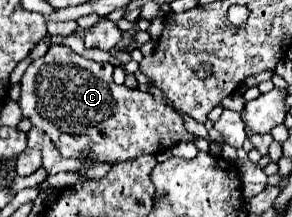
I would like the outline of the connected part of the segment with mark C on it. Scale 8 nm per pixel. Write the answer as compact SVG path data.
M52 46L42 58L34 60L22 76L22 90L18 100L22 118L30 120L34 128L48 134L62 156L80 156L86 148L90 148L98 162L124 162L142 154L158 154L172 148L176 142L190 142L196 138L184 130L180 114L174 108L166 106L162 98L114 84L112 70L114 66L110 62L94 62L82 58L72 52L70 46Z

